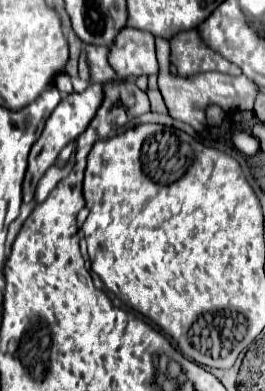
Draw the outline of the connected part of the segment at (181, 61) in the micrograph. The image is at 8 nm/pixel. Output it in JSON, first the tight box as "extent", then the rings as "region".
{"extent":[170,28,242,76],"region":[[[198,28],[184,30],[170,40],[170,64],[176,66],[180,76],[196,76],[204,72],[224,72],[240,76],[242,70],[212,50],[202,38]]]}

